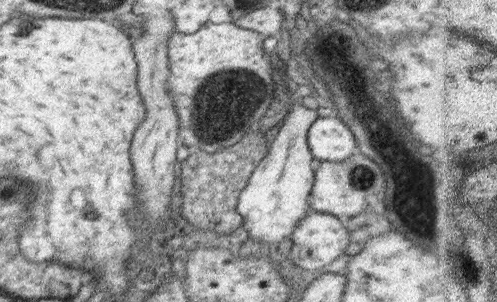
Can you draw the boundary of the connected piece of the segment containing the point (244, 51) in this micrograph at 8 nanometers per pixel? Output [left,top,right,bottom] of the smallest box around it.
[168,22,273,99]

